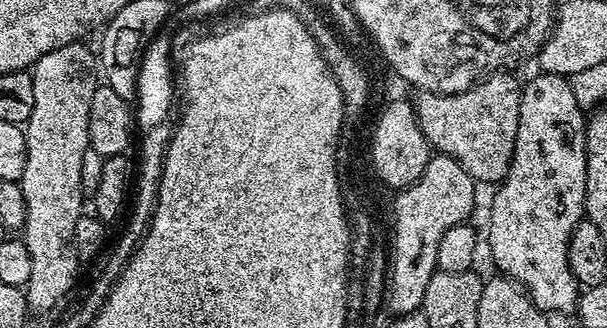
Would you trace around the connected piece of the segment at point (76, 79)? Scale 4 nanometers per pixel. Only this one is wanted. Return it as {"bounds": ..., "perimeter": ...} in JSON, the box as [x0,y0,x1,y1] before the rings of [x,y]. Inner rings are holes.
{"bounds":[20,42,99,310],"perimeter":[[[78,42],[59,46],[33,65],[33,85],[35,86],[35,106],[31,110],[31,118],[23,127],[27,142],[27,166],[23,166],[20,186],[25,199],[25,226],[23,239],[27,250],[31,250],[31,278],[24,285],[25,297],[30,309],[42,310],[56,308],[60,300],[69,292],[73,284],[73,275],[77,272],[78,257],[70,251],[75,224],[83,215],[81,199],[81,171],[83,170],[83,154],[90,151],[89,147],[89,111],[91,98],[99,87],[98,57],[88,48],[88,43]]]}

